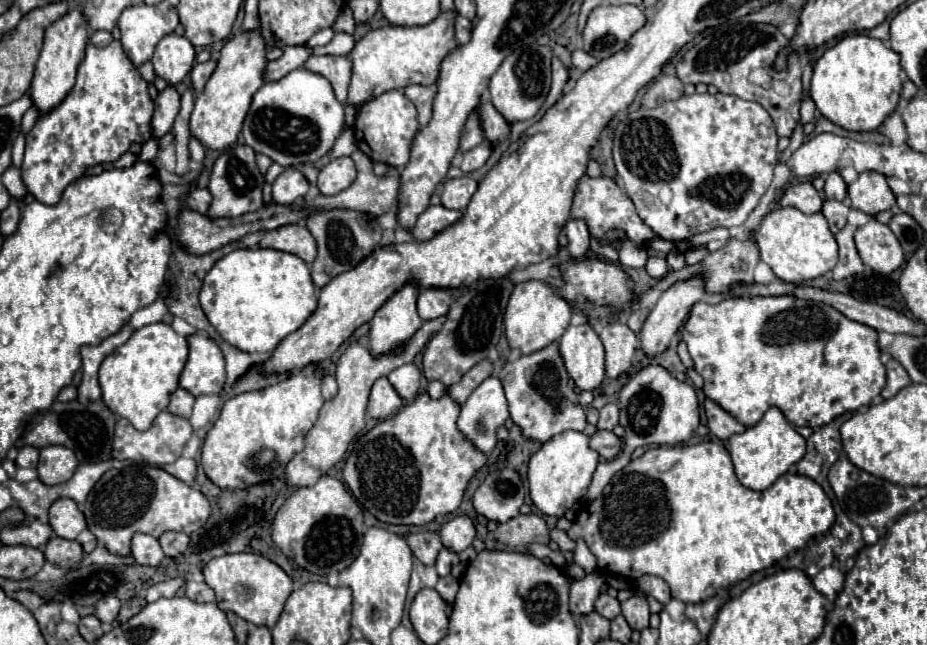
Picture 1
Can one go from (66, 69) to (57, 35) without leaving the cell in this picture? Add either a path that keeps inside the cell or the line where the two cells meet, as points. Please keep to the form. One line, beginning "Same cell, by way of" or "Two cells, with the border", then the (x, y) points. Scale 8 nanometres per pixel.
Same cell, by way of (63, 52)

